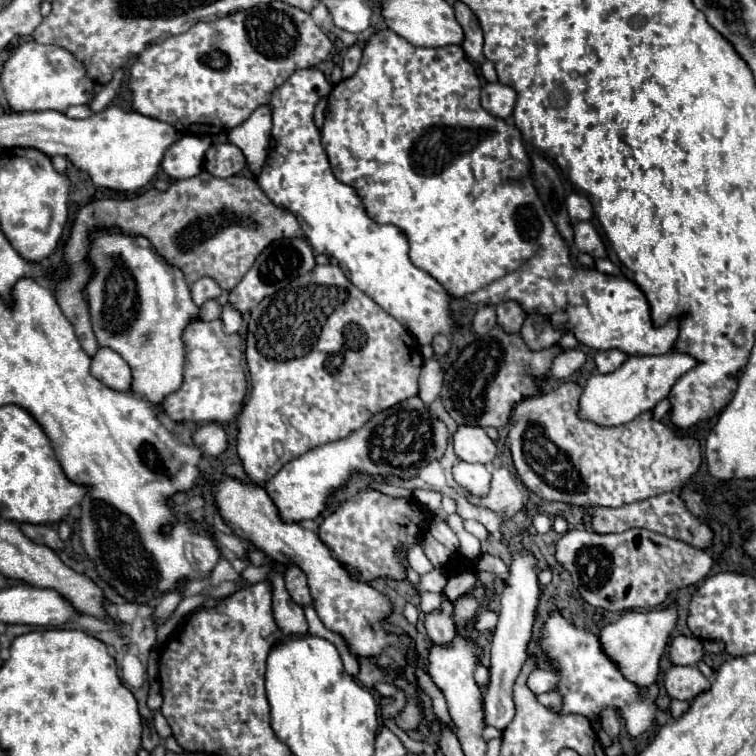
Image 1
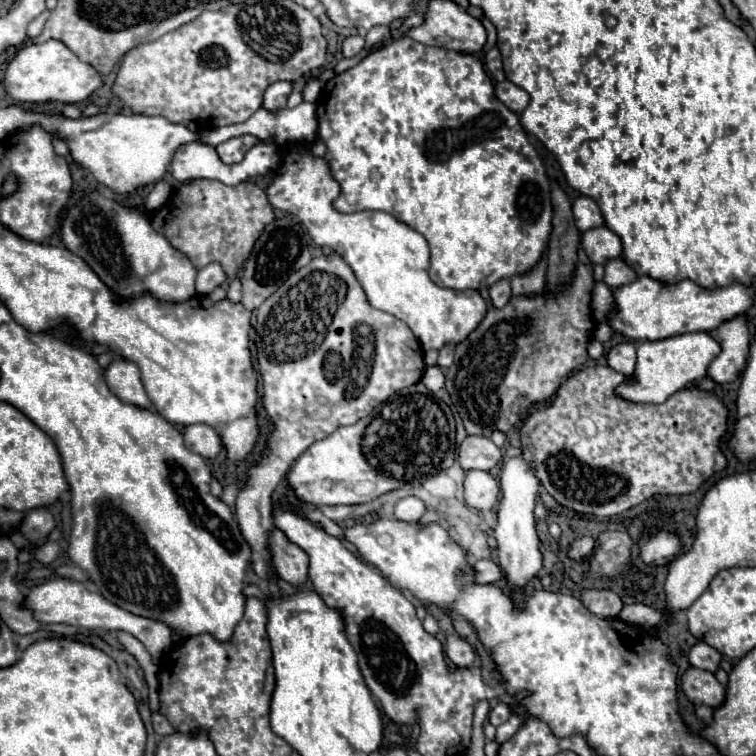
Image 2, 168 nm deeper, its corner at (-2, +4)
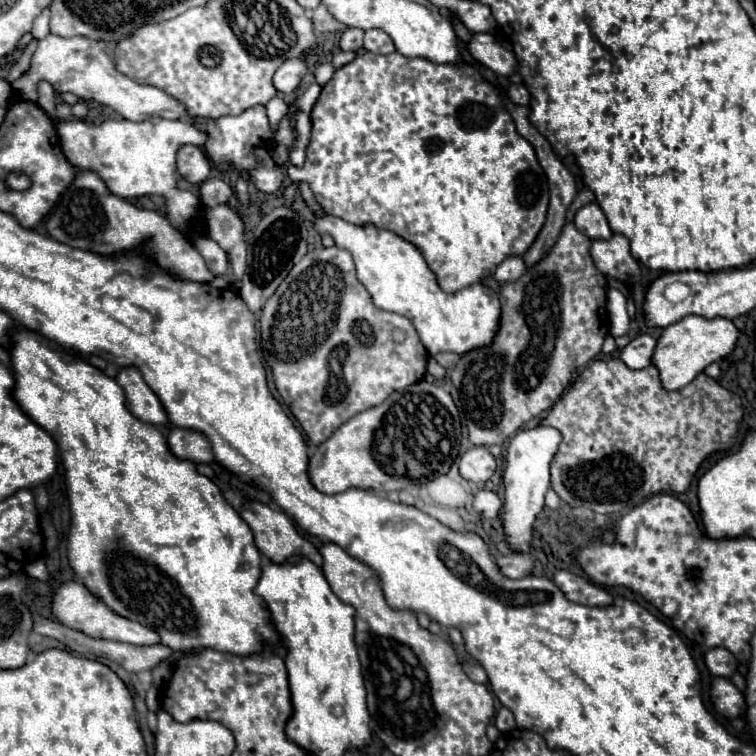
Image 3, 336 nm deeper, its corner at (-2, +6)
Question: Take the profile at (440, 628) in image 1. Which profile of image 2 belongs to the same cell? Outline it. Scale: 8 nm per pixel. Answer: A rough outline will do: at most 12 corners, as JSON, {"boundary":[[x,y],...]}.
{"boundary":[[459,635],[445,637],[445,655],[457,667],[471,667],[475,651]]}

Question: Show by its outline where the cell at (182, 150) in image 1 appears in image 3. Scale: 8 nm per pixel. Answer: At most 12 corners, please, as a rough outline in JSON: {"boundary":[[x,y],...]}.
{"boundary":[[199,147],[177,151],[177,171],[191,183],[203,183],[211,163]]}

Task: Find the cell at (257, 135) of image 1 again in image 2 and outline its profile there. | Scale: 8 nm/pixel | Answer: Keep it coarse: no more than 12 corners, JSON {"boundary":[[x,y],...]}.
{"boundary":[[277,81],[263,97],[267,111],[279,111],[293,91],[293,83]]}

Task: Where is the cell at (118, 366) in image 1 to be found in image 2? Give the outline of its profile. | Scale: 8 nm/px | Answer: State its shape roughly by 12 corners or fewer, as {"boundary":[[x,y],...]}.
{"boundary":[[115,357],[105,369],[125,403],[151,405],[135,363]]}

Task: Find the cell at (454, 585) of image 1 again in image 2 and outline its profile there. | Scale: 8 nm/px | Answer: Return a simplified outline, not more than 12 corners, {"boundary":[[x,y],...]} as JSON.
{"boundary":[[475,561],[475,583],[495,583],[501,569],[493,561]]}

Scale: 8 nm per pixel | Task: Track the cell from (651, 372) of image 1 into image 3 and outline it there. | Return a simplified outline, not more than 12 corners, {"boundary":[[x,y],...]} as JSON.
{"boundary":[[725,317],[665,327],[653,365],[669,391],[737,347]]}

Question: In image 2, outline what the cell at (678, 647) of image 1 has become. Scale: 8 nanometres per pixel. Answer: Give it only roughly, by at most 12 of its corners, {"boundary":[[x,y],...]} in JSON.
{"boundary":[[695,643],[687,655],[697,669],[715,671],[721,655],[707,643]]}

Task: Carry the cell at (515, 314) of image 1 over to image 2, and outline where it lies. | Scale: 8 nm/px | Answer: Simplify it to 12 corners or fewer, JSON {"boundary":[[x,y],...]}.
{"boundary":[[547,259],[511,279],[511,295],[531,297],[545,287]]}

